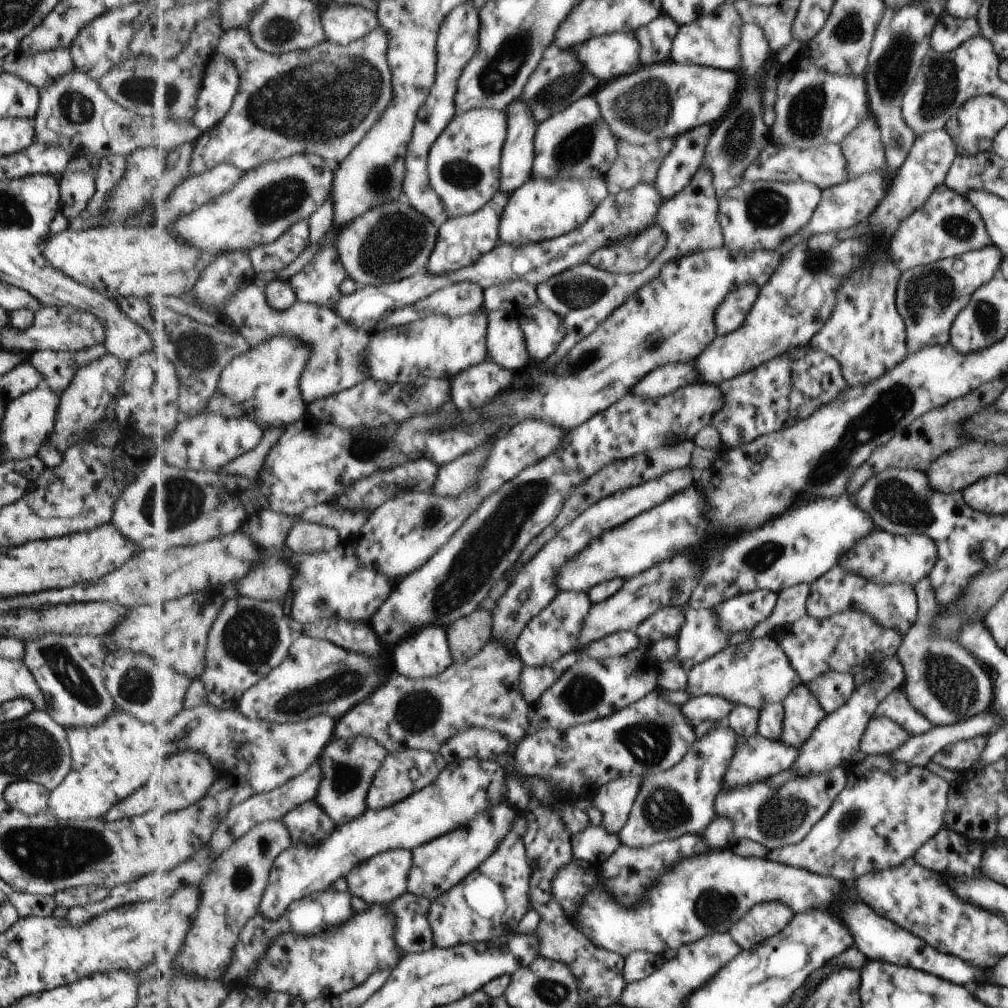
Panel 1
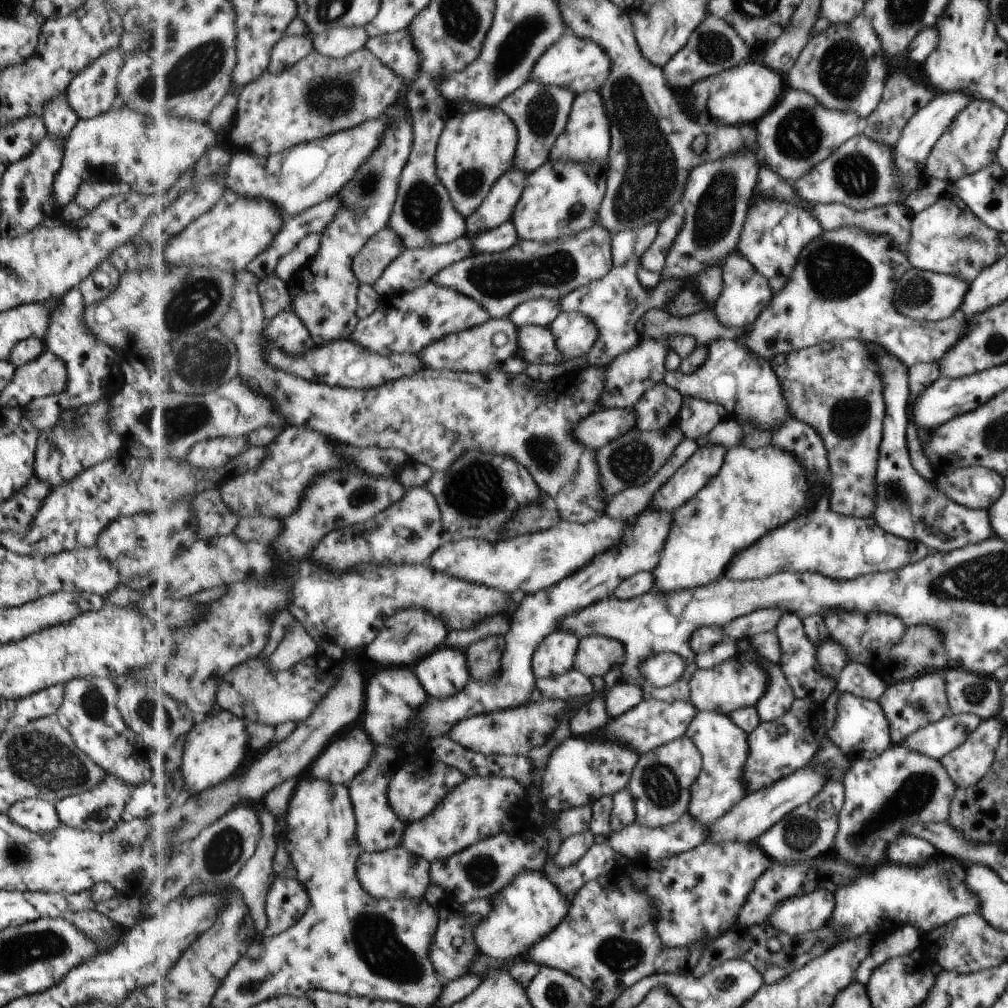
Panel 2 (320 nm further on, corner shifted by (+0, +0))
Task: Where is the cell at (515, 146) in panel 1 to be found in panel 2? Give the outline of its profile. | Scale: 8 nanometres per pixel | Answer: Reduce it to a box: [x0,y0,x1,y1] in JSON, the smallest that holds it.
[466,168,528,239]

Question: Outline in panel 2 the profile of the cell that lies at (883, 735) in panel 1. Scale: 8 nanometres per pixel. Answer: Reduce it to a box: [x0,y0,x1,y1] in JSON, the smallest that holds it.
[901,714,982,760]

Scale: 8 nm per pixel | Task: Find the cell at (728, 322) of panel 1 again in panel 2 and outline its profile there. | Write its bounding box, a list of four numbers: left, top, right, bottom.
[713,250,774,329]

